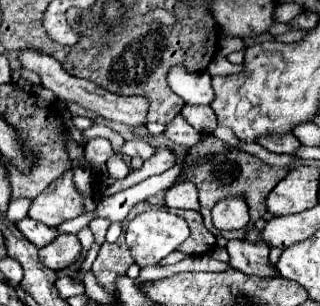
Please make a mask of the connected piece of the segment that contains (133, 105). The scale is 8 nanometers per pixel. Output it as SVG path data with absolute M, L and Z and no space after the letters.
M20 48L18 50L18 58L20 58L22 68L36 72L40 76L40 80L42 80L42 86L52 90L58 100L76 102L76 104L84 106L86 110L96 112L102 118L124 122L128 126L142 126L144 124L144 114L148 110L148 102L144 102L144 98L120 98L118 94L108 94L108 90L100 90L96 84L88 82L86 78L76 78L76 76L68 74L58 60L54 60L52 56L44 54L38 48Z

